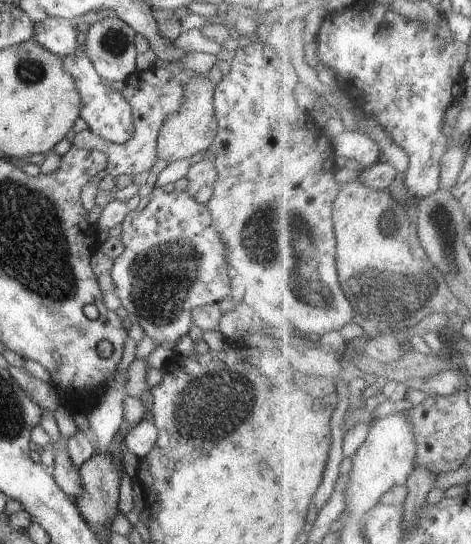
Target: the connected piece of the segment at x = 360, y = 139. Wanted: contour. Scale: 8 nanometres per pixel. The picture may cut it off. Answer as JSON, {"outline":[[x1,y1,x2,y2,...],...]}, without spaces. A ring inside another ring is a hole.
{"outline":[[346,130,332,138,338,156,354,158,366,168,383,161,380,142,368,134]]}

